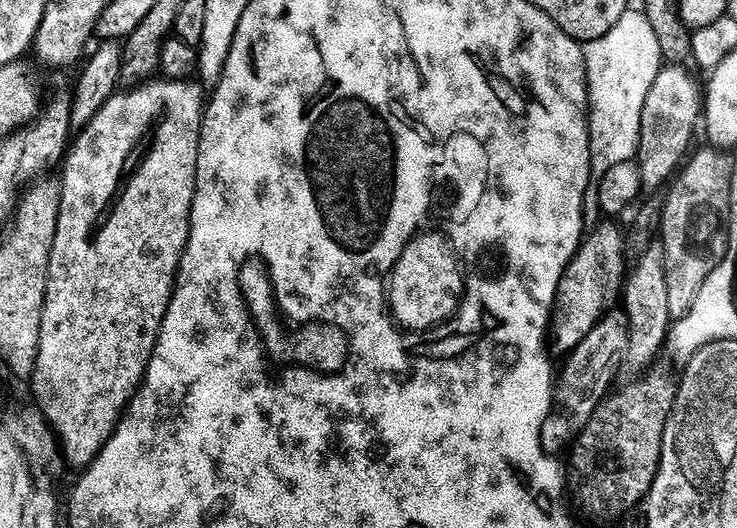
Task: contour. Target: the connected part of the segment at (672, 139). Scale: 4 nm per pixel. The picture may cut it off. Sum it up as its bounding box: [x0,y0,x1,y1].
[638,67,702,189]

